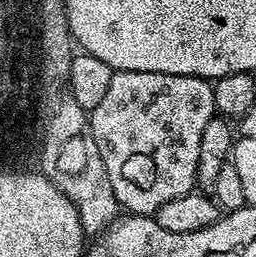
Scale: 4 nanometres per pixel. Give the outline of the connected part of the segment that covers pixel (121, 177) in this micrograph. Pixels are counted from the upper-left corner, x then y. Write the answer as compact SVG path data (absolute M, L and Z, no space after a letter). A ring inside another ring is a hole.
M115 71L100 105L89 112L88 118L92 137L96 137L96 149L100 149L100 161L104 161L104 169L108 169L108 181L112 181L112 193L116 193L119 208L132 215L153 216L160 205L195 190L200 137L204 137L208 121L216 118L214 89L207 80L195 75Z

